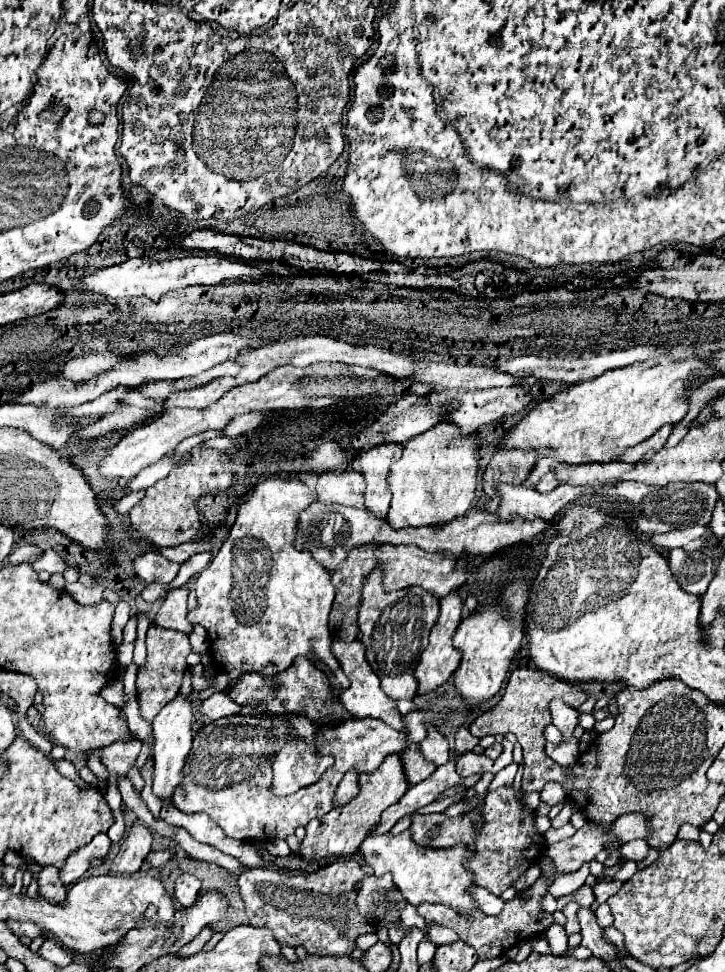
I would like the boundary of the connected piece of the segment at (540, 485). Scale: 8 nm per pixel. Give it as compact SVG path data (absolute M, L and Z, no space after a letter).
M550 473L550 475L544 475L544 477L534 485L534 489L540 491L540 493L550 493L550 491L556 489L558 485L562 485L562 483L556 479L554 473Z

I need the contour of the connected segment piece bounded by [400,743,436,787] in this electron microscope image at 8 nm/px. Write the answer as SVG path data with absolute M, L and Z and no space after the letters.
M408 743L406 749L400 753L400 759L402 759L402 767L404 767L408 787L424 781L426 777L430 777L436 771L436 765L422 757L418 743Z

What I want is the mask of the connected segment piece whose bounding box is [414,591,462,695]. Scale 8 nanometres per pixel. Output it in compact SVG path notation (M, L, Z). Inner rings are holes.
M454 591L450 597L442 597L440 599L440 617L438 617L438 623L434 625L434 629L432 629L430 645L420 655L420 661L418 661L416 669L414 669L414 677L418 681L418 693L416 695L432 693L440 685L444 685L450 679L450 675L458 669L458 665L460 665L460 653L454 649L452 639L454 639L454 633L456 633L460 621L462 621L462 599Z

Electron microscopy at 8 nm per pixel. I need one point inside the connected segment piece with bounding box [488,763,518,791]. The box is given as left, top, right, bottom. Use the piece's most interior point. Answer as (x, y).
(505, 777)

